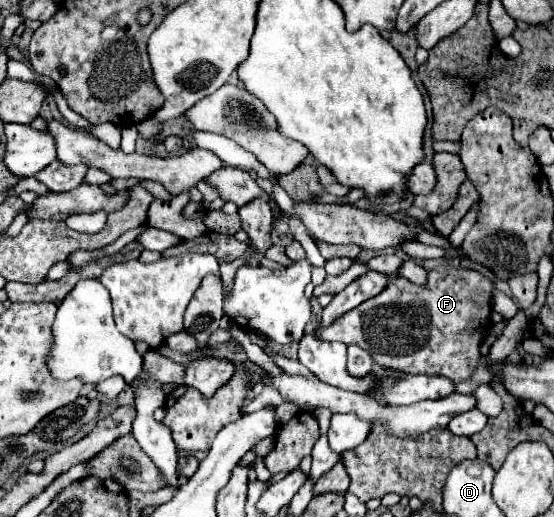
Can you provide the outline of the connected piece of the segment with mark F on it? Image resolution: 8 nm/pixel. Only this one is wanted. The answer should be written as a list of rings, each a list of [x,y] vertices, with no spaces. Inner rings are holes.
[[[439,265],[427,273],[427,283],[417,285],[401,275],[389,277],[387,289],[383,293],[371,297],[363,305],[347,311],[339,321],[319,331],[323,341],[341,341],[345,345],[359,345],[367,349],[377,365],[393,367],[407,373],[423,373],[423,375],[443,375],[453,379],[455,383],[467,381],[473,377],[475,369],[481,363],[481,343],[491,329],[491,297],[493,297],[493,281],[483,273],[465,267]]]

